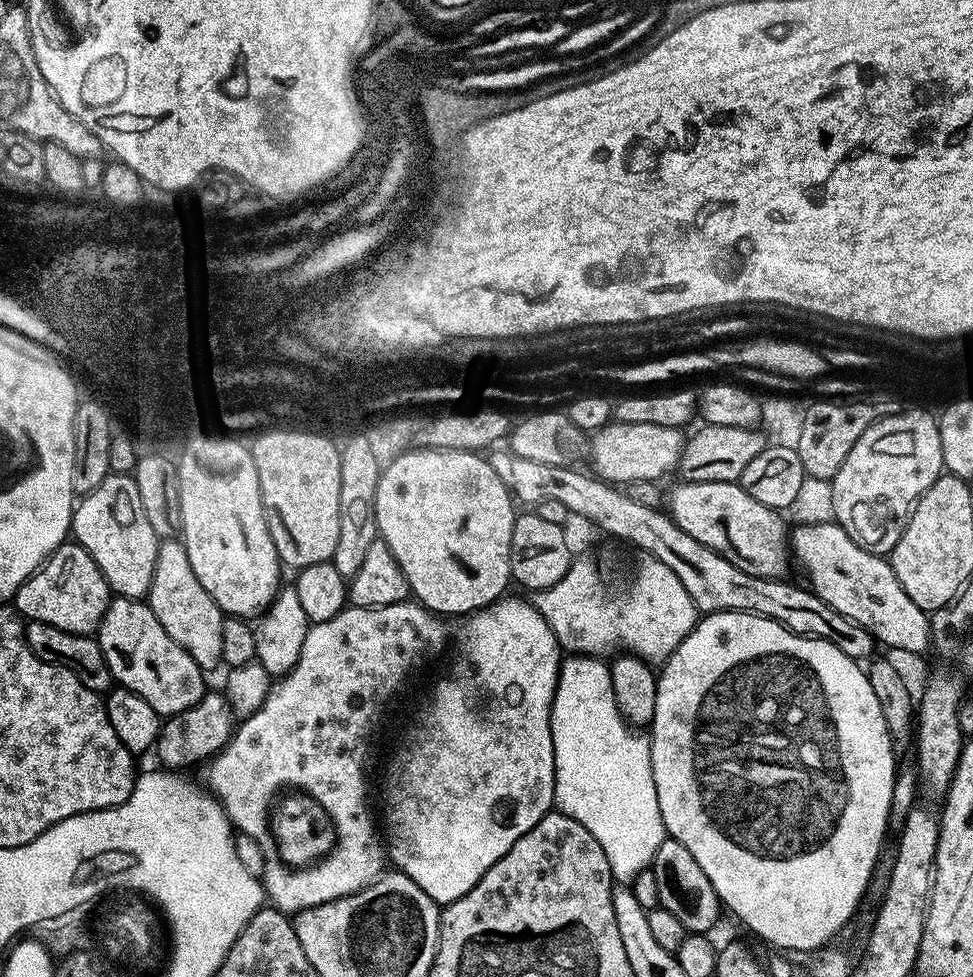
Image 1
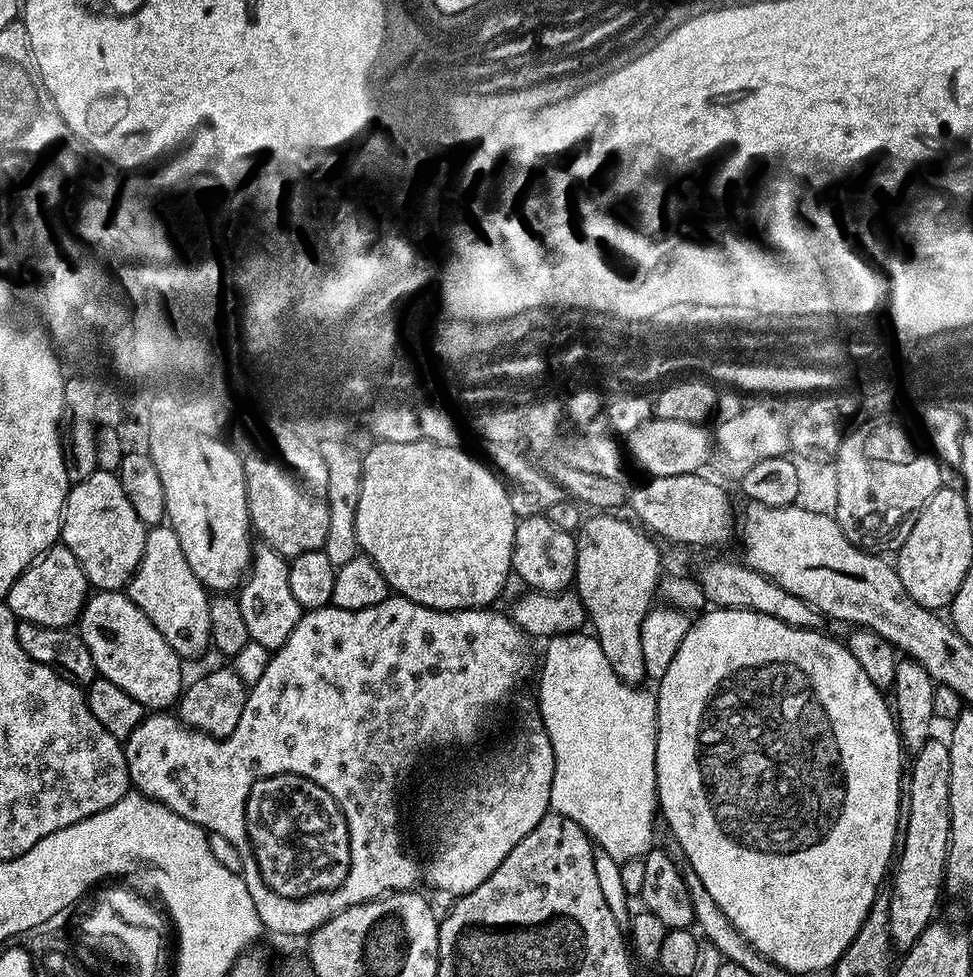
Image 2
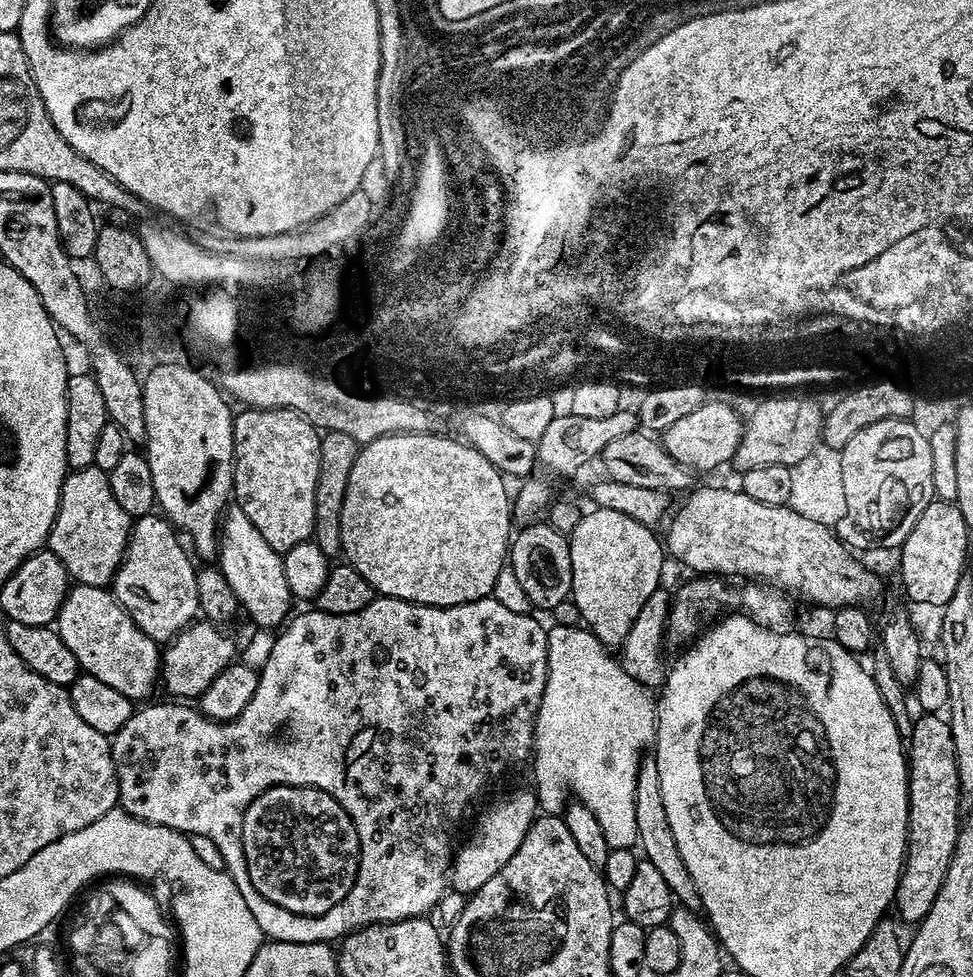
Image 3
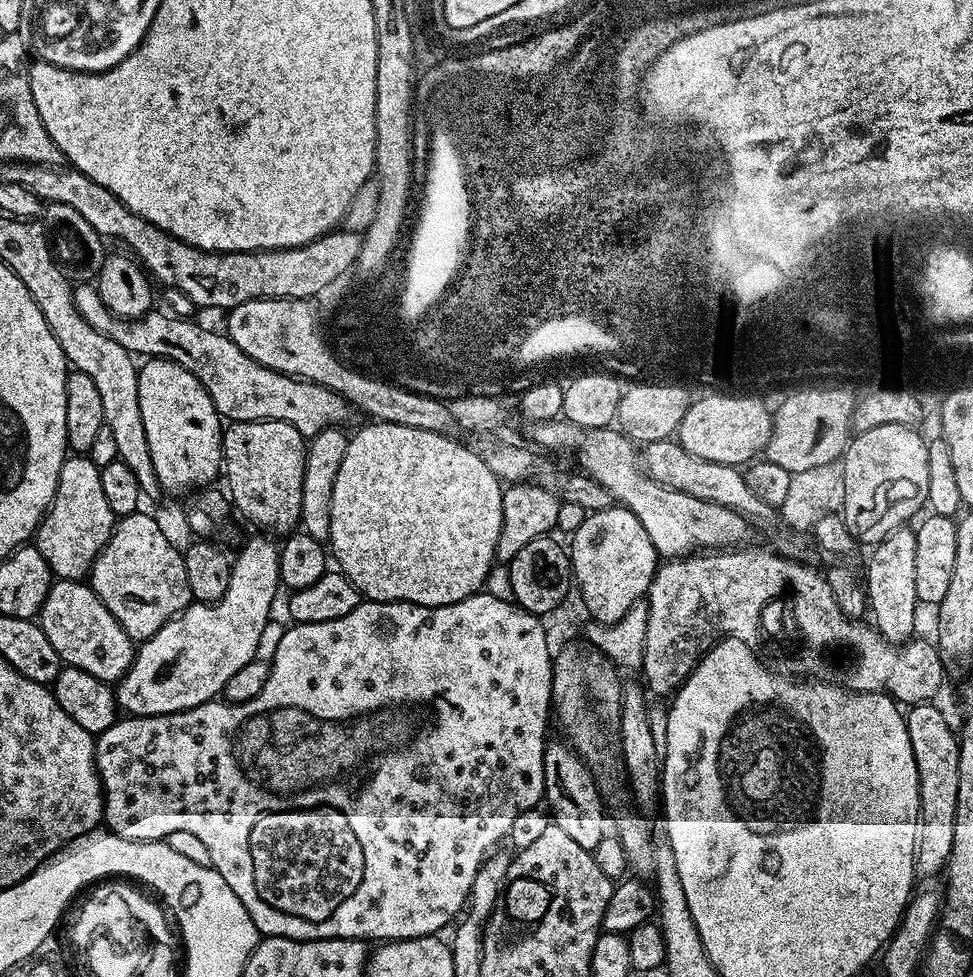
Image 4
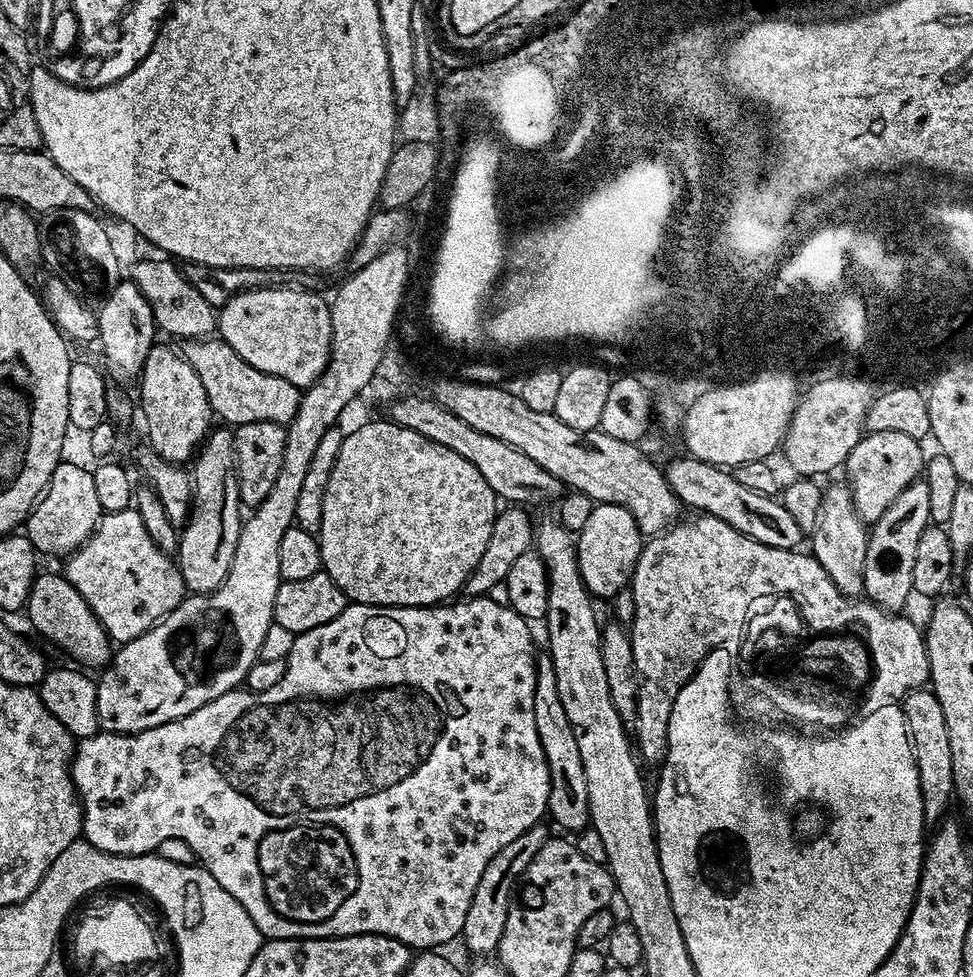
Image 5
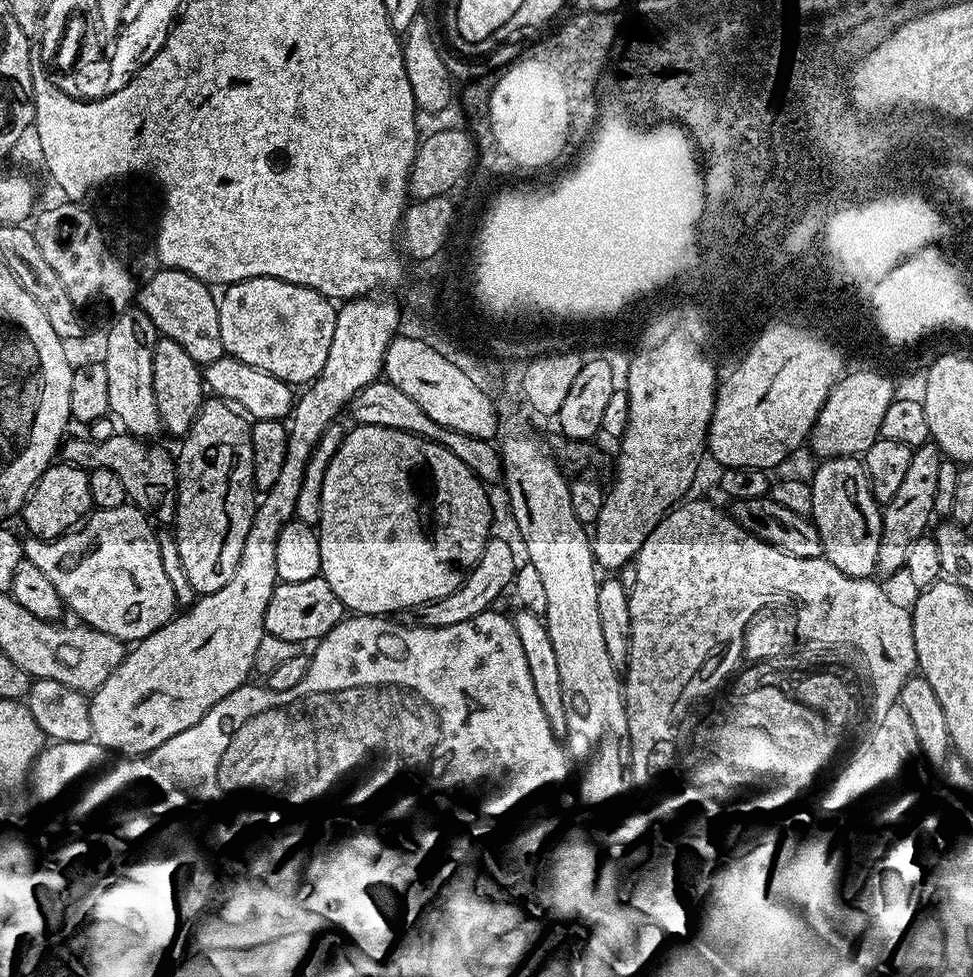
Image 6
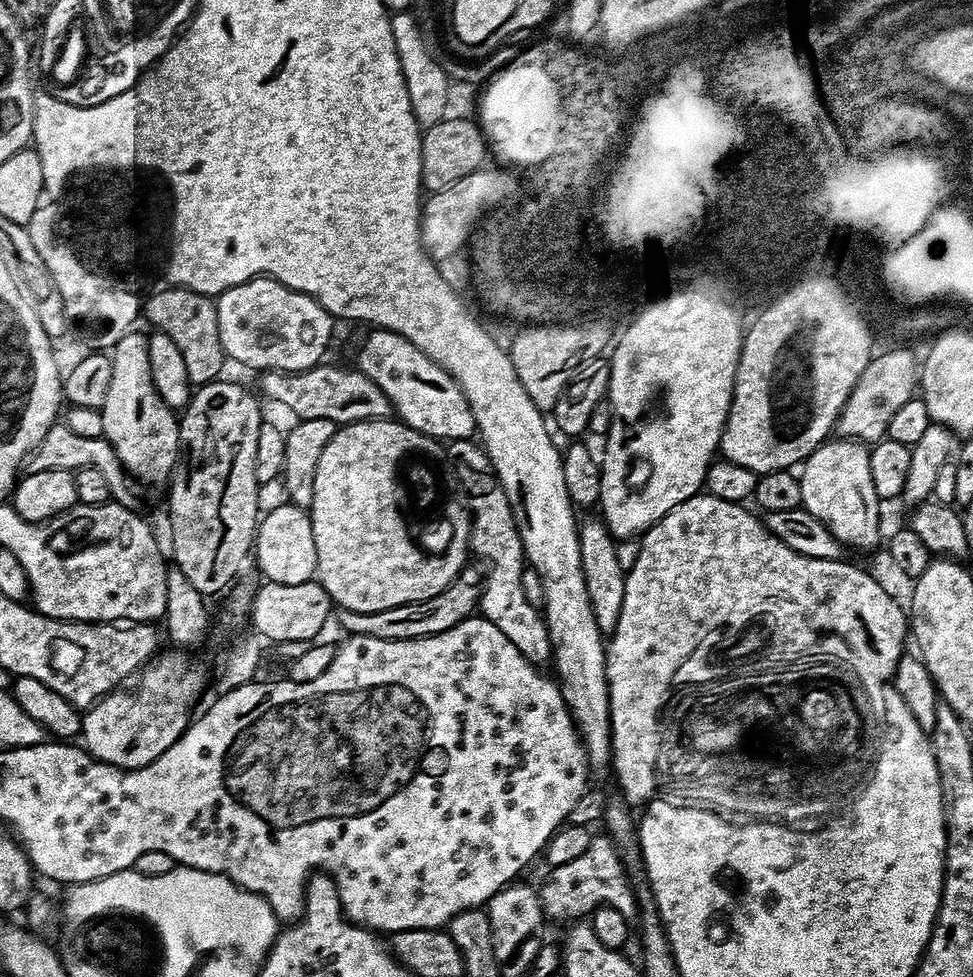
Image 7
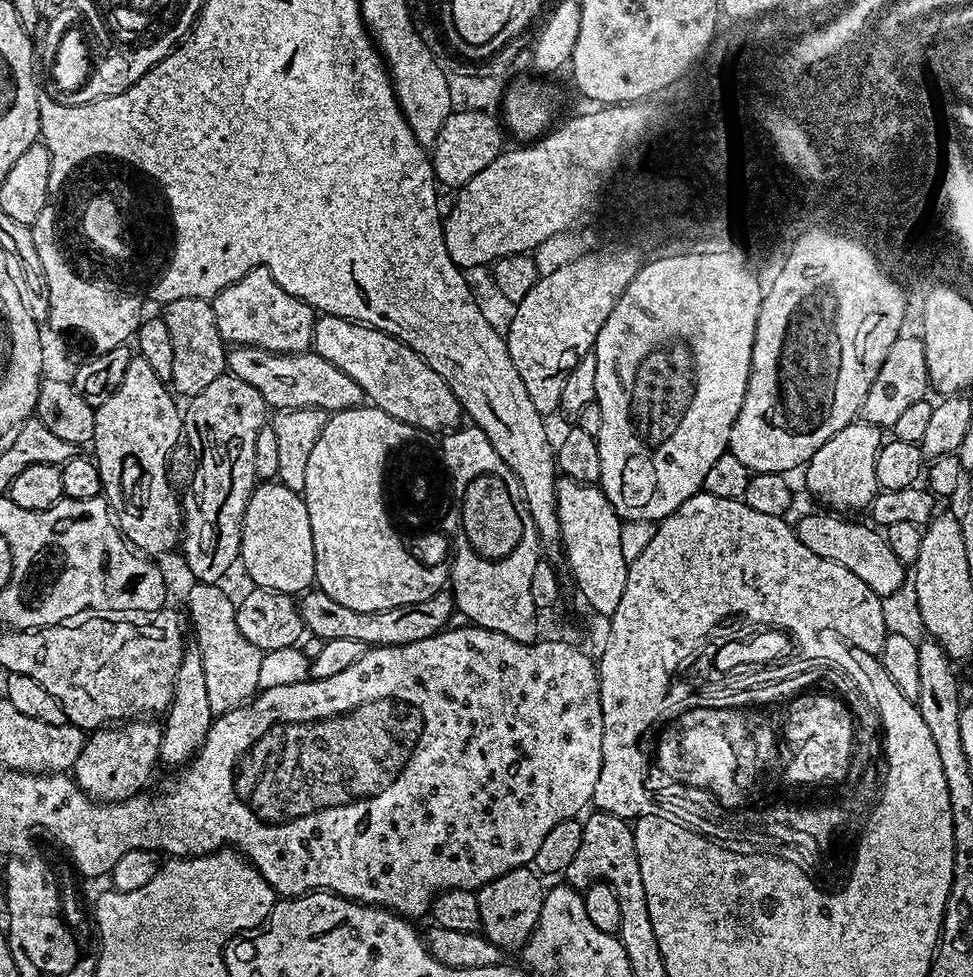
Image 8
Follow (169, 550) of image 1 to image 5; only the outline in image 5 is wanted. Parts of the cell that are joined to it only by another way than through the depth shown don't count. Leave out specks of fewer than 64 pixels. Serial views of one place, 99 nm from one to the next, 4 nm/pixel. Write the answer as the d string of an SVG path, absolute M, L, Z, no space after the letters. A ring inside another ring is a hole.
M135 507L103 513L90 539L67 557L66 564L68 581L89 604L90 610L116 642L133 640L151 630L165 616L170 615L184 601L186 595L179 563L171 555L164 553L150 538Z

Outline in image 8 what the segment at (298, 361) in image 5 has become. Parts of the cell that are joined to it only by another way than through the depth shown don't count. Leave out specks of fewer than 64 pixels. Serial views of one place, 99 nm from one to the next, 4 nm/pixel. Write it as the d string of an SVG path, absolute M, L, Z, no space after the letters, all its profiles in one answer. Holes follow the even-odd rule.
M266 267L252 268L240 280L213 297L214 322L229 345L260 347L282 355L298 355L312 348L318 313L304 300L282 290Z

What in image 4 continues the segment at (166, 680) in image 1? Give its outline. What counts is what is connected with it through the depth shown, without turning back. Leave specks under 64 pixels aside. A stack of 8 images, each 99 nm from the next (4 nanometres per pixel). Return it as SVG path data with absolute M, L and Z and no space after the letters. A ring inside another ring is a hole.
M53 581L40 607L38 623L67 667L85 670L100 681L114 684L132 665L136 649L133 640L85 581Z

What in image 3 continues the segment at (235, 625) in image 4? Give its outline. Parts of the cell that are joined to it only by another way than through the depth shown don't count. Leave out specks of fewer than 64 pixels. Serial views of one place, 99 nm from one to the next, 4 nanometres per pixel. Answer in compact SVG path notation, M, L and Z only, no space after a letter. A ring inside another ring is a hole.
M193 622L184 629L183 632L179 632L176 635L175 640L171 641L163 649L162 659L160 662L159 679L162 681L162 688L169 692L169 697L172 698L188 698L184 696L192 696L192 698L198 698L203 691L210 686L210 682L214 678L218 677L218 674L222 673L222 670L229 664L233 663L238 656L238 644L235 644L230 637L227 636L227 631L221 630L217 625L207 622Z

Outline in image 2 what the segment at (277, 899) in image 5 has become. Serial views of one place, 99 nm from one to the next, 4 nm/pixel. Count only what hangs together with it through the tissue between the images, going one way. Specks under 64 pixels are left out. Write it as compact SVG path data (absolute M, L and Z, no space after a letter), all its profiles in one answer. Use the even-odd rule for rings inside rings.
M283 772L254 782L244 813L248 823L250 852L251 855L256 855L255 871L262 874L264 884L270 886L279 896L291 900L317 896L320 892L332 891L346 878L350 862L350 834L346 818L338 802L334 802L334 798L330 798L330 794L322 790L322 786L310 782L310 778Z

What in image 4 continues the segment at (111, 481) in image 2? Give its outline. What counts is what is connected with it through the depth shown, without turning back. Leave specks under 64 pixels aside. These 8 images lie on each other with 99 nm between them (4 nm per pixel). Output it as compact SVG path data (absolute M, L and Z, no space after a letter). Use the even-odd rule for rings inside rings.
M72 454L58 474L56 496L36 530L34 546L46 558L56 580L83 581L106 542L110 542L117 519L102 490L100 467L86 454Z

